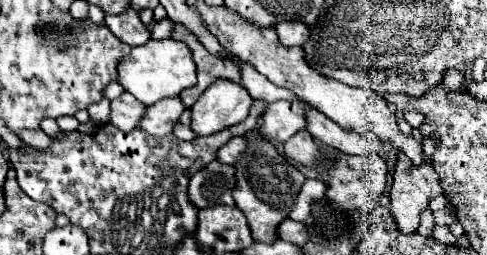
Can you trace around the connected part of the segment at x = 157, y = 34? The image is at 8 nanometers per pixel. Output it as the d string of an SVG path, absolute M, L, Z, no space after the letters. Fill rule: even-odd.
M167 18L154 24L151 30L151 38L154 39L166 39L170 38L174 23Z

